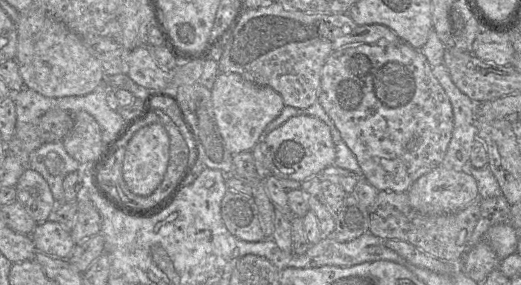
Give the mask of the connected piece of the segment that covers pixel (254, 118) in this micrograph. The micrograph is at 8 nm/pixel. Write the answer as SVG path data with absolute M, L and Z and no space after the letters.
M219 73L211 89L213 110L220 134L231 154L251 151L264 130L284 109L284 102L270 86L260 86L237 73Z

